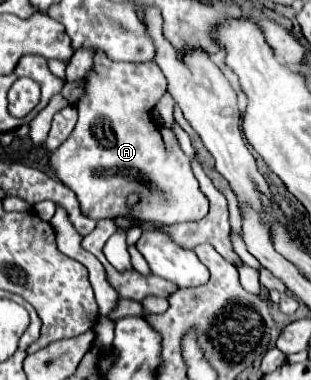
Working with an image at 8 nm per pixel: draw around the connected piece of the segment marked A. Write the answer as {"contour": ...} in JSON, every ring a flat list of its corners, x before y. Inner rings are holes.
{"contour":[[100,49,96,51,92,71,86,75,84,95,78,101,78,123,68,141,54,149,48,159,56,177,76,193,82,215,88,215,90,219,112,219,114,215,128,215,140,221,158,221,164,225,198,221,206,215,208,199,198,187,190,159,180,149,174,133,166,127,158,127,152,121,152,109,164,93,166,77,154,61,116,63],[132,193,136,193,140,201,134,207,128,207,128,195]]}

